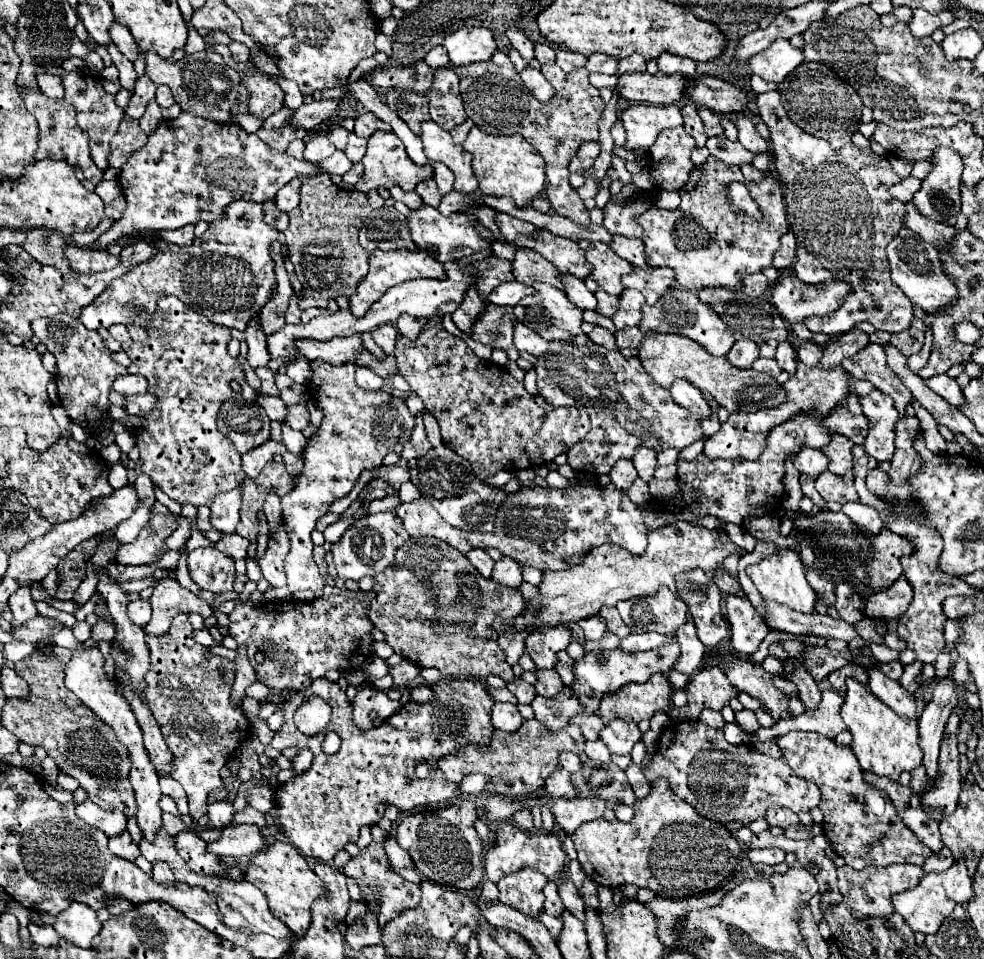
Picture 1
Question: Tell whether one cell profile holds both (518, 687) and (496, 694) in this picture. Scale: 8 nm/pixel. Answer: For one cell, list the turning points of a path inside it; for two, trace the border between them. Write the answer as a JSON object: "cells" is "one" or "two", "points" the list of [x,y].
{"cells":"two","points":[[506,687],[508,688],[508,690],[510,690],[510,692],[512,692],[512,694],[514,694],[514,696],[516,696],[519,703]]}

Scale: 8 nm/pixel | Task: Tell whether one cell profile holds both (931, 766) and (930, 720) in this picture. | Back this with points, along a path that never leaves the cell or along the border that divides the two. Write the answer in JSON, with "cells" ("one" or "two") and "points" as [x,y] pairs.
{"cells":"one","points":[[928,743]]}

